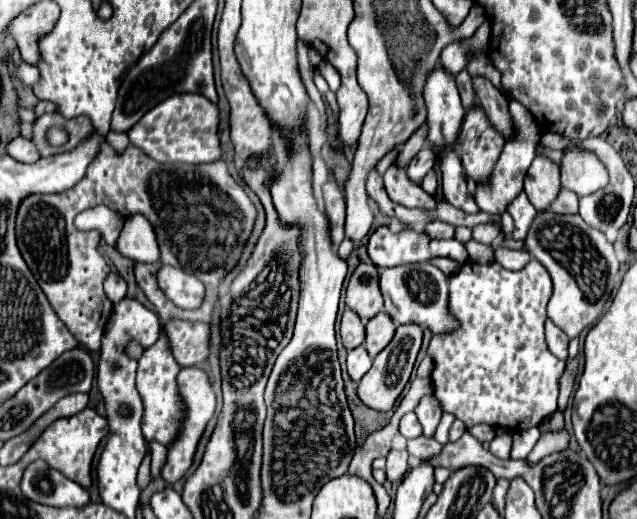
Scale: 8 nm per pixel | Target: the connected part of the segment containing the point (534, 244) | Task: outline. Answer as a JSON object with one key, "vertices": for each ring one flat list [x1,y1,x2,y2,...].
{"vertices":[[545,210,537,212,525,236,525,250,545,266,553,280,547,316,567,334,567,338,577,338,583,328,591,326,603,314,611,298,619,274,619,260,613,244,603,232,585,224,579,214,555,214]]}

